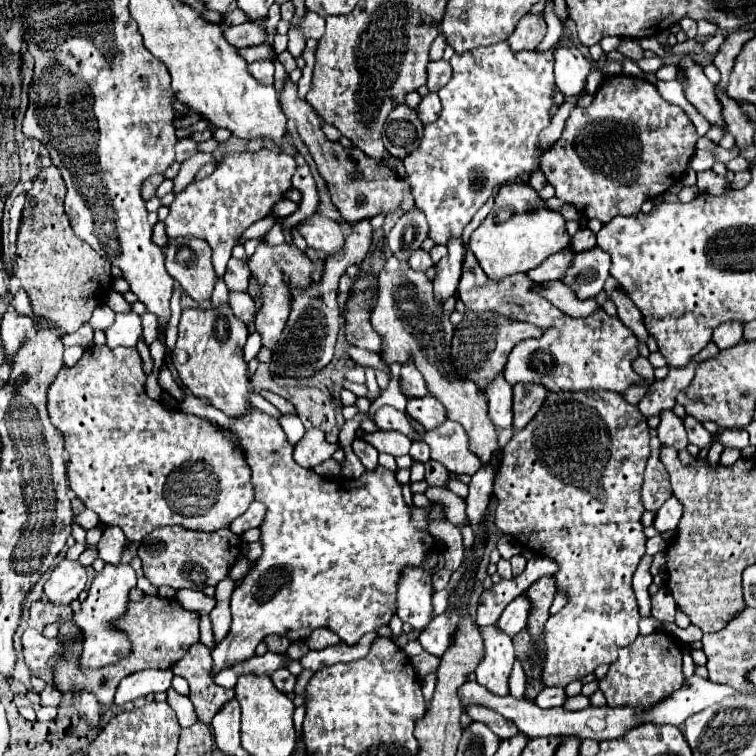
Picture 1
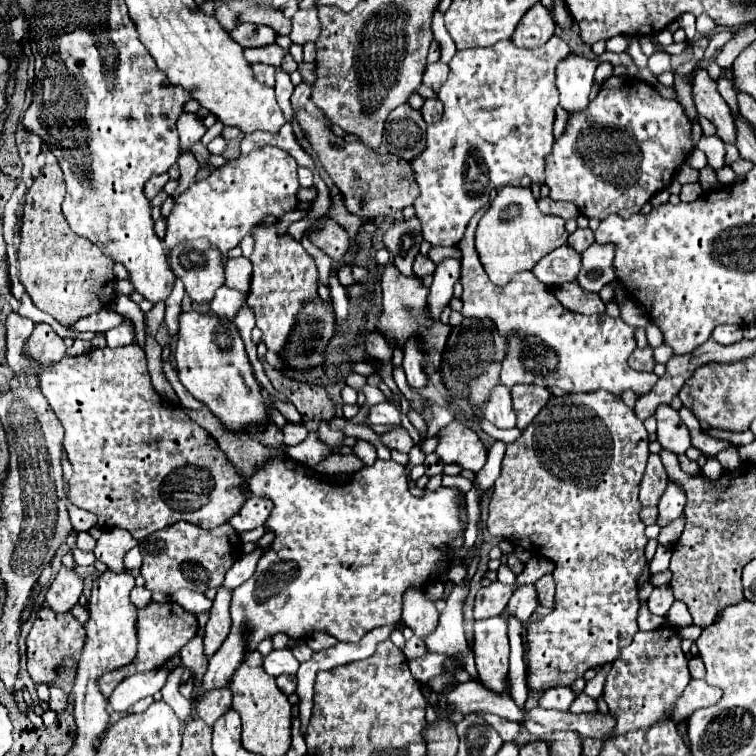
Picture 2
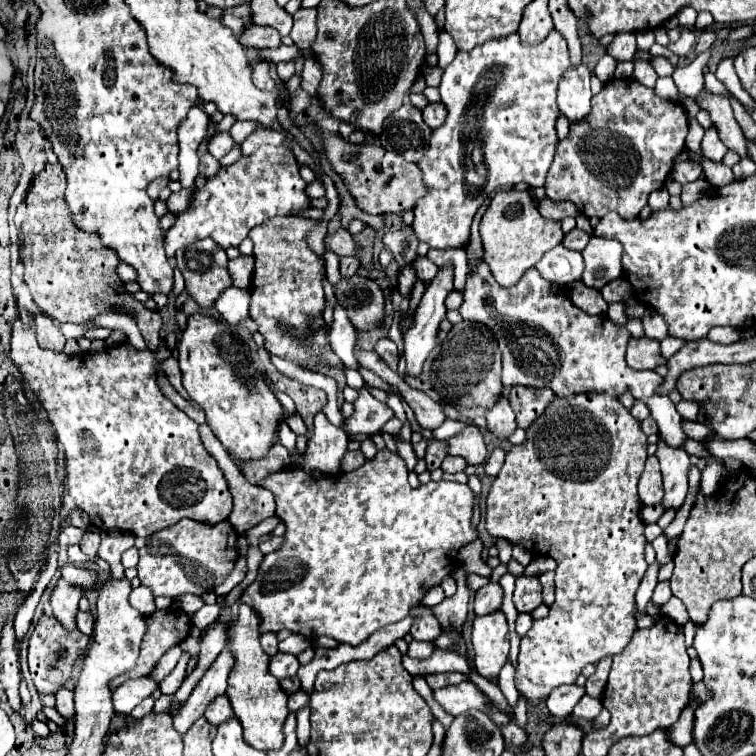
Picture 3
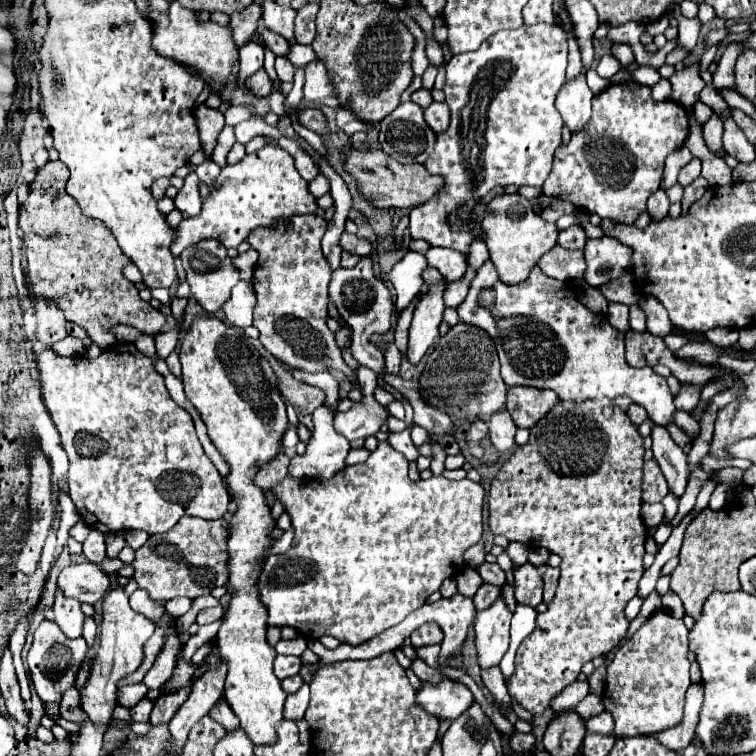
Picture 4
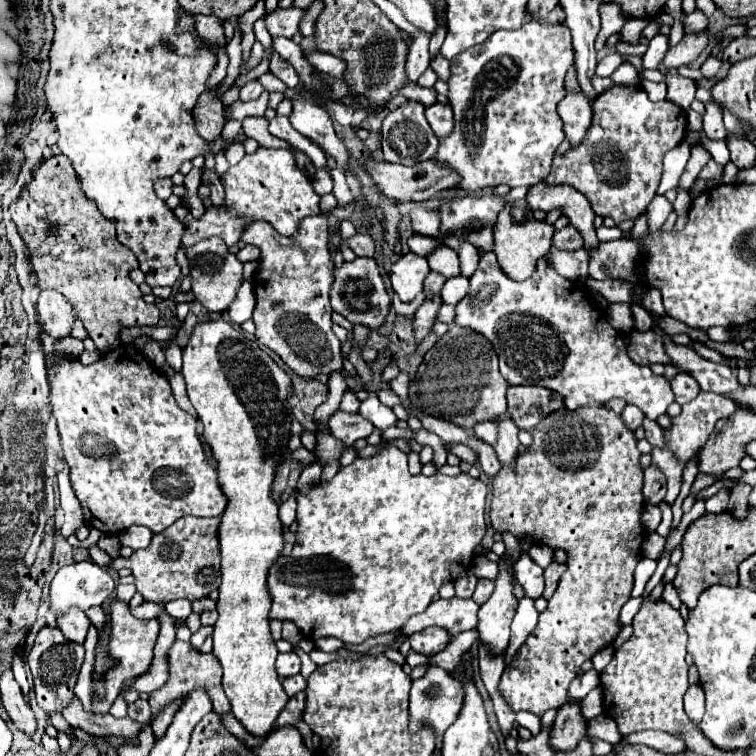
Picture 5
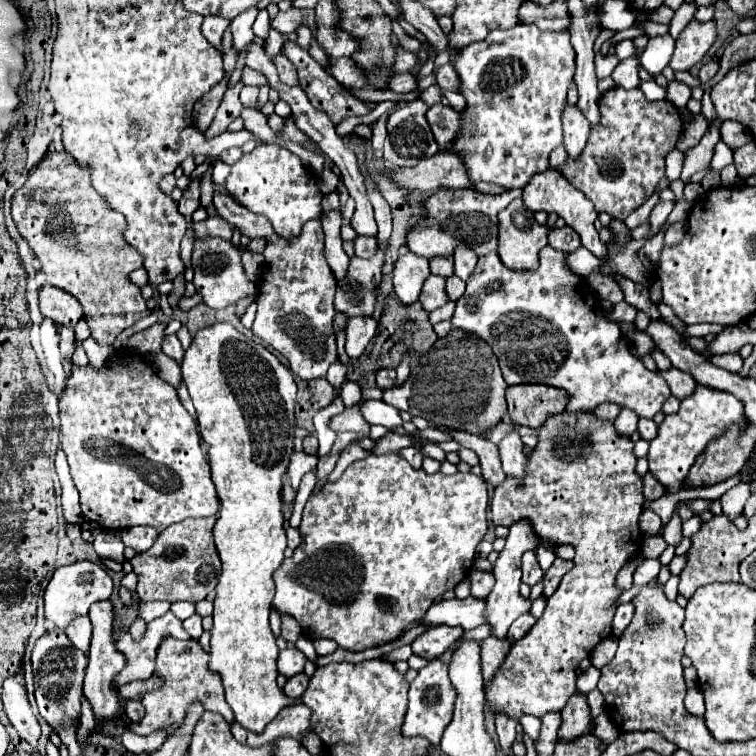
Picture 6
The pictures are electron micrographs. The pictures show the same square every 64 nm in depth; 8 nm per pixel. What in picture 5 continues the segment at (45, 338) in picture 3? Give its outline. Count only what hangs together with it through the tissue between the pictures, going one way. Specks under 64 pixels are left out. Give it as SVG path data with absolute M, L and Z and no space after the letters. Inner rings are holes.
M54 290L40 292L40 298L36 302L36 312L44 326L44 332L52 340L66 338L70 334L72 322L76 320L76 314L70 308L70 304L64 300L64 296L60 296Z

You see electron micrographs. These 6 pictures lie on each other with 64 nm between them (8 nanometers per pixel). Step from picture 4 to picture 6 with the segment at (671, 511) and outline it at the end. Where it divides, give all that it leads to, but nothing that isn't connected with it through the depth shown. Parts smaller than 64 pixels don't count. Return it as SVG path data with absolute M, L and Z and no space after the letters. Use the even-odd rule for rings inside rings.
M698 384L696 392L680 402L680 410L672 416L666 416L666 420L658 428L658 436L650 442L650 452L648 452L650 472L666 488L670 488L670 494L680 492L686 472L692 468L696 456L702 454L702 450L708 446L712 438L724 434L730 424L740 424L740 426L746 424L744 404L732 394Z

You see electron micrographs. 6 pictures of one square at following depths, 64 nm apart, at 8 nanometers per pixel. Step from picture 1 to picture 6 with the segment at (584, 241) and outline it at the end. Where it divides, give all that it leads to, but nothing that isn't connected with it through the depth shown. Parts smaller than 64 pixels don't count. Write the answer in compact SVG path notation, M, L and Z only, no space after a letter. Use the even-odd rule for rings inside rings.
M552 228L550 230L550 246L554 250L562 250L562 252L574 252L580 246L580 236L570 228Z

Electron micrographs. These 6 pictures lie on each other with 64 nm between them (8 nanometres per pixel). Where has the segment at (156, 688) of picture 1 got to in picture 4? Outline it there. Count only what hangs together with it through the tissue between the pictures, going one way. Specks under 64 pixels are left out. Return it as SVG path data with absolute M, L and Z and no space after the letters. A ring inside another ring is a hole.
M138 682L138 684L130 684L130 686L122 686L118 690L118 706L124 706L124 708L134 708L148 692L148 686Z

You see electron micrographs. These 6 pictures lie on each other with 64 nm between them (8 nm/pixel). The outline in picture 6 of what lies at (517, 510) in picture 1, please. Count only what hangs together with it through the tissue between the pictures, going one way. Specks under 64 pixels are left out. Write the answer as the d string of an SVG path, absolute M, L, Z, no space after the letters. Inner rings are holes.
M562 412L558 416L550 416L550 420L546 420L546 424L542 424L538 430L538 444L528 454L530 462L526 464L524 484L518 484L518 480L510 480L510 476L506 476L506 480L494 490L490 504L494 526L508 528L518 520L530 520L534 534L540 540L556 546L570 544L576 552L572 560L574 568L564 574L558 590L548 598L544 614L538 618L534 628L510 648L504 664L494 676L494 682L486 684L486 698L494 712L506 712L516 720L524 714L542 718L548 710L560 712L574 694L576 668L592 654L600 640L612 634L612 618L622 594L622 590L616 588L616 576L620 568L640 550L642 542L638 516L644 506L644 494L642 478L636 474L636 456L632 450L634 442L630 436L618 434L612 420L602 420L592 412Z

